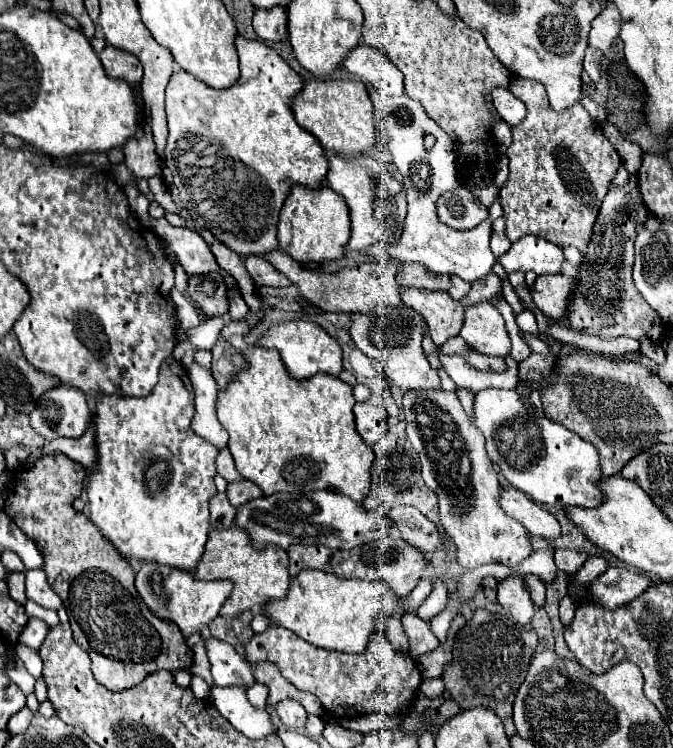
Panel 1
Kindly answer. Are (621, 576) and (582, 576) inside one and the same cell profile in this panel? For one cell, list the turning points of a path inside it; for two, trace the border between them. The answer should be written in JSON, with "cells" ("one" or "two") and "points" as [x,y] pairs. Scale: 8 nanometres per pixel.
{"cells":"two","points":[[588,585],[591,584],[597,577],[599,577],[599,575],[602,575],[610,566]]}

